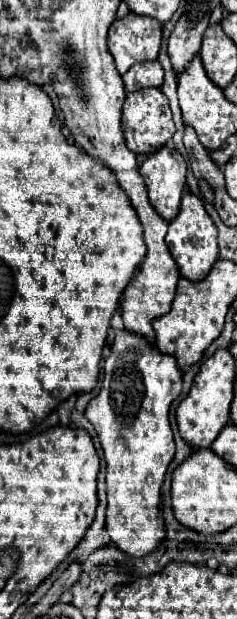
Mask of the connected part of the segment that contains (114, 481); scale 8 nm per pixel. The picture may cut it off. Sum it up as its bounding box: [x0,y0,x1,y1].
[85,331,181,557]

